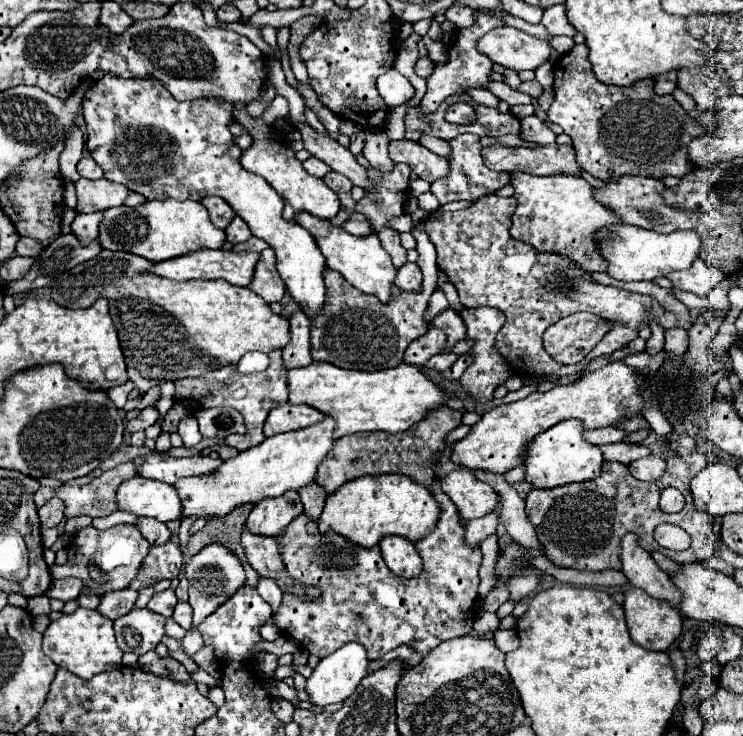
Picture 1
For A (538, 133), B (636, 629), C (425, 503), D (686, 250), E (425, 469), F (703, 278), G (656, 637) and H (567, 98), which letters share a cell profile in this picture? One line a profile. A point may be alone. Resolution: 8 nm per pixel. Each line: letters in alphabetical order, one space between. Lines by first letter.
A
B G
C
D
E
F
H

